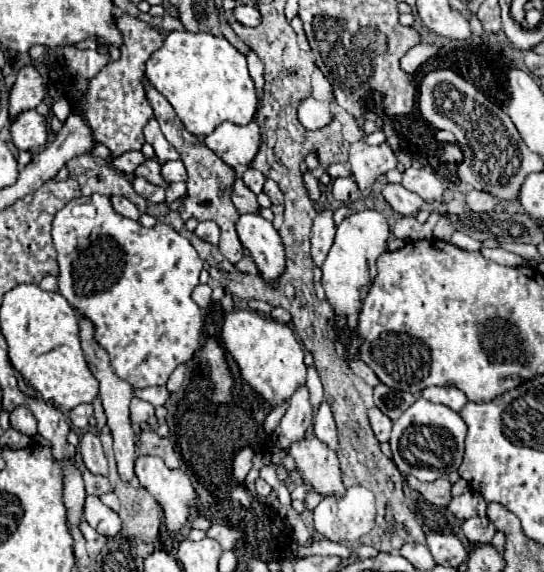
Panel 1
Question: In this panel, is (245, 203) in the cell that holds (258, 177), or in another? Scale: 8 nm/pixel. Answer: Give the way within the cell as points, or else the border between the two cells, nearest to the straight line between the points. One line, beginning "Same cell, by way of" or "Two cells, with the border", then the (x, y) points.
Two cells, with the border (241, 173), (245, 185), (247, 185), (247, 187), (249, 187), (249, 189), (251, 189), (253, 193), (256, 193), (256, 195)

